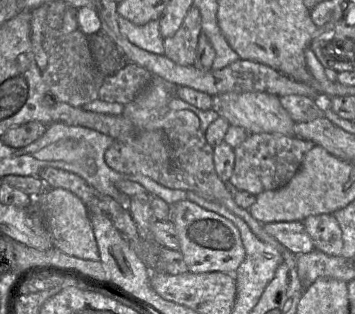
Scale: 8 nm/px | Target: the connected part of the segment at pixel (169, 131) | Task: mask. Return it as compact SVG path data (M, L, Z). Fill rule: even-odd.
M132 101L124 105L122 116L129 119L136 128L135 138L126 142L114 140L106 150L104 160L112 170L130 175L141 174L166 188L192 191L208 201L219 203L243 219L261 241L274 246L283 255L287 249L264 230L263 224L253 218L248 209L243 209L234 202L232 191L217 176L213 162L213 148L207 143L205 134L200 128L200 121L194 113L171 110L168 106L146 109Z

